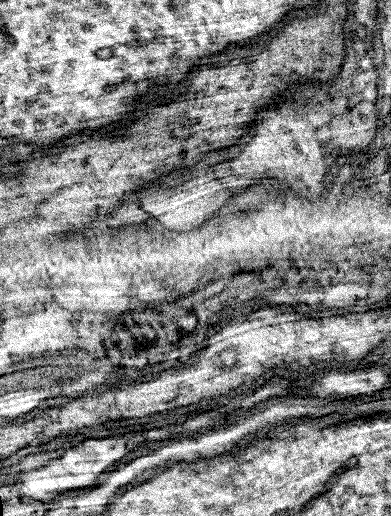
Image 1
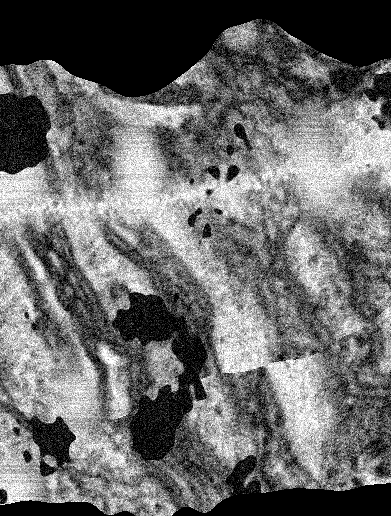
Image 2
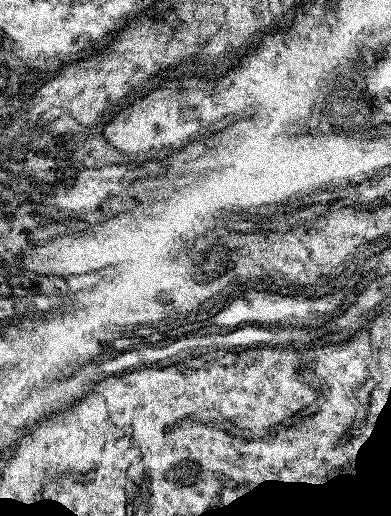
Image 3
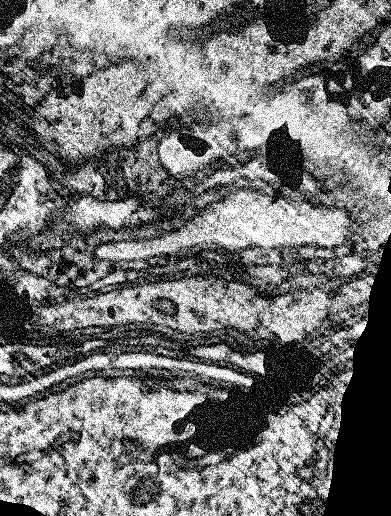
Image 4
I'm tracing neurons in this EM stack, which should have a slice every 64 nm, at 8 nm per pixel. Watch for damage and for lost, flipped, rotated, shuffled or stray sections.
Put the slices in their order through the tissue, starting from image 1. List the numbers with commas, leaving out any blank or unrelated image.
1, 4, 2, 3

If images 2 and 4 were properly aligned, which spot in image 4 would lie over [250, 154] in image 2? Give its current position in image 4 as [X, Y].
[90, 139]

